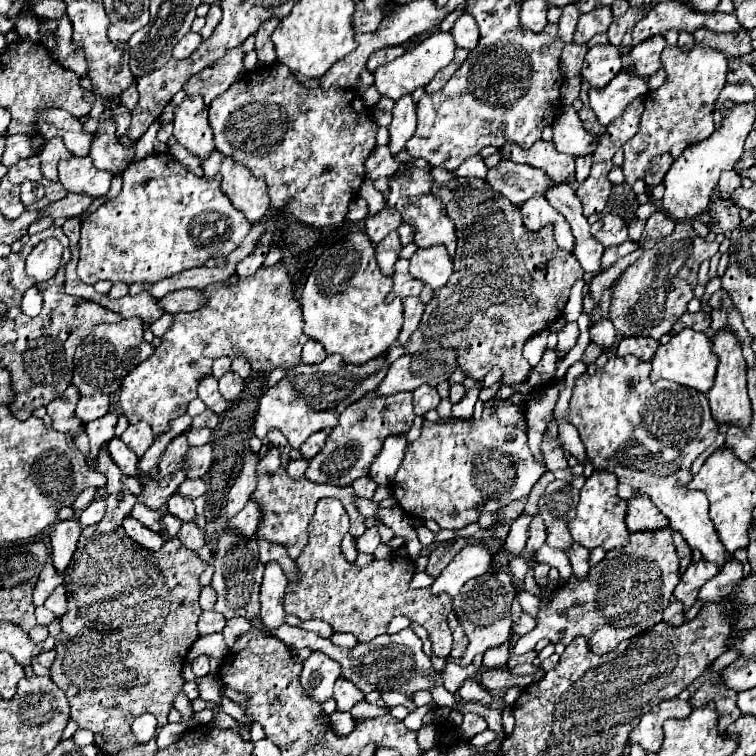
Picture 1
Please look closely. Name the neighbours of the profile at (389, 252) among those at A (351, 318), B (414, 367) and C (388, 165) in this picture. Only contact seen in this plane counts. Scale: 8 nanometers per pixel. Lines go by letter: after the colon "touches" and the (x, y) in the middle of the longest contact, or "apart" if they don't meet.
A: touches (378, 264)
B: apart
C: apart

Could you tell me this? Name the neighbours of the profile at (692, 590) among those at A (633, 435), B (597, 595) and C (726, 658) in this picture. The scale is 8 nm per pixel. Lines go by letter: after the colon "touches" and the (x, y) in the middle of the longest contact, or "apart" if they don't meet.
A: touches (710, 563)
B: touches (675, 587)
C: apart

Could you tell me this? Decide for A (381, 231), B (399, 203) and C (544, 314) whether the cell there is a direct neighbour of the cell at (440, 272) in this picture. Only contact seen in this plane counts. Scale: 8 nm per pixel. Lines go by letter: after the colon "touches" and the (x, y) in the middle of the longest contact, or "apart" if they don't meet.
A: apart
B: touches (439, 244)
C: touches (449, 277)

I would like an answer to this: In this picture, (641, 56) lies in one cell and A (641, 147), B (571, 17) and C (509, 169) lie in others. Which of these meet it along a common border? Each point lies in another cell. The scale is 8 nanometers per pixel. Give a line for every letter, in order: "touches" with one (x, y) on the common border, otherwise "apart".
A: touches (660, 56)
B: apart
C: apart

